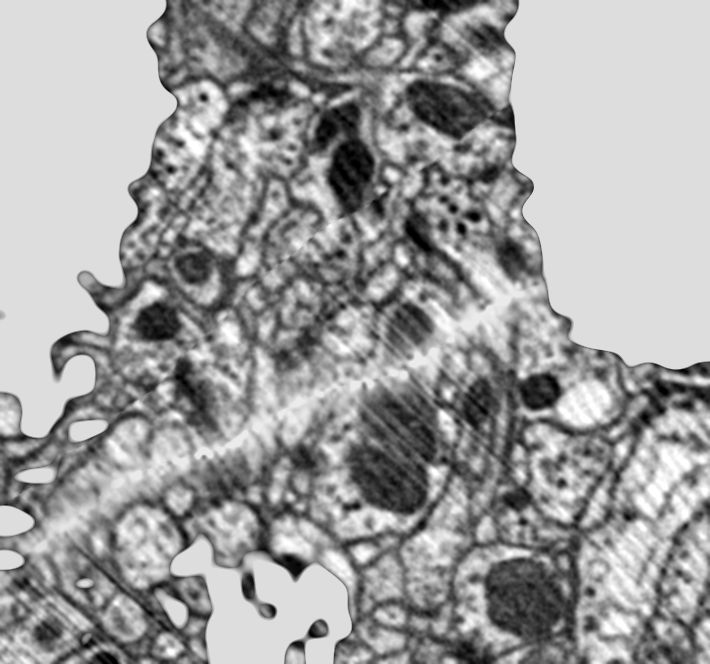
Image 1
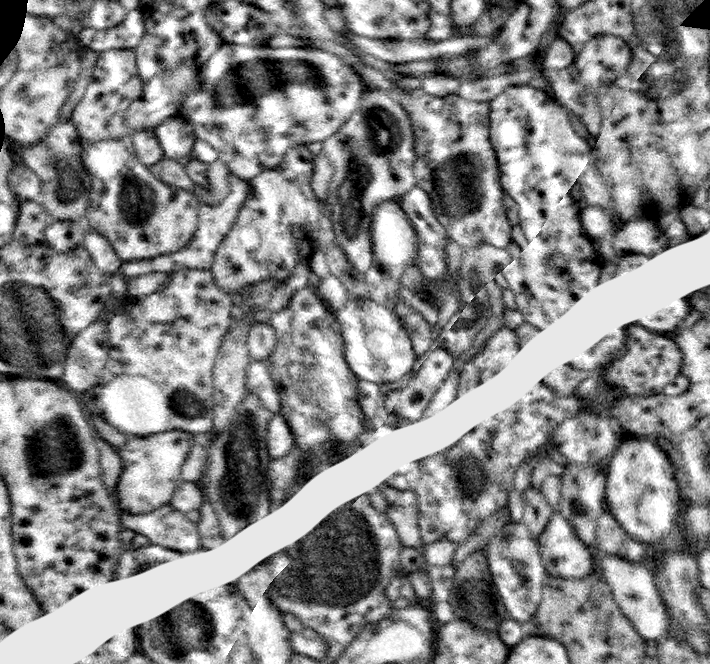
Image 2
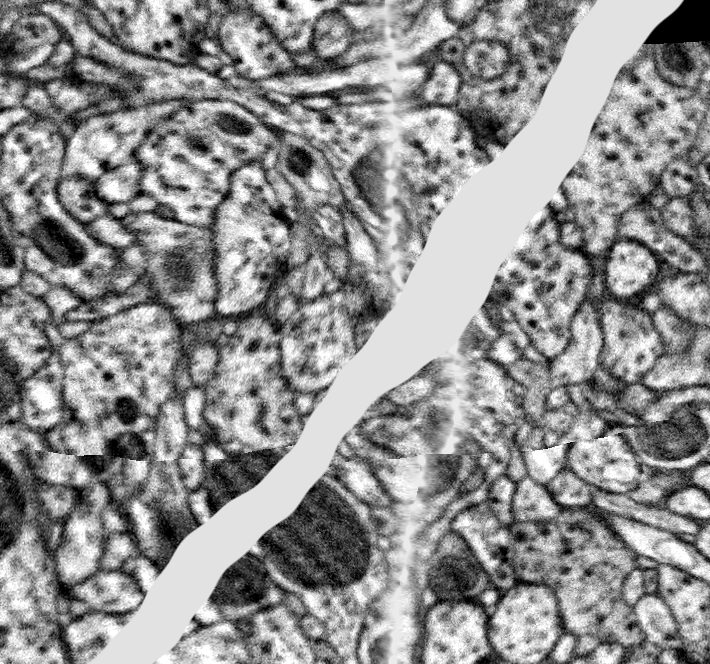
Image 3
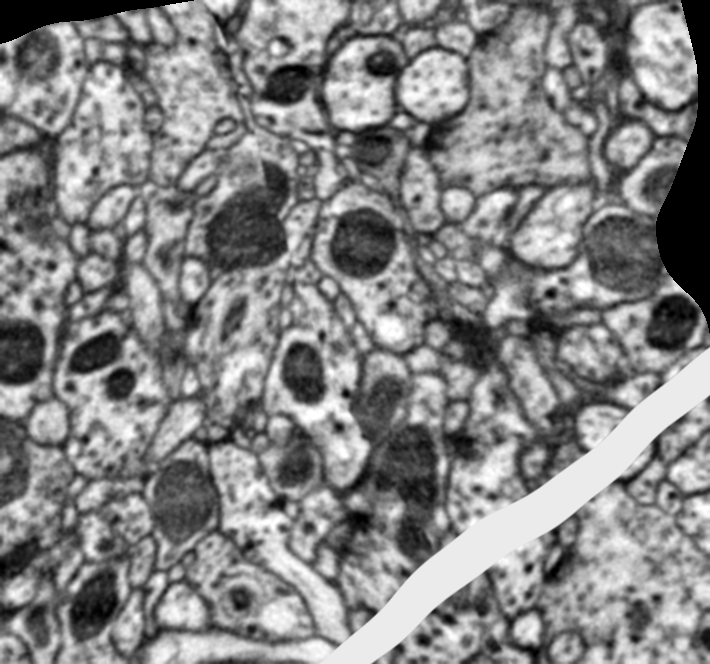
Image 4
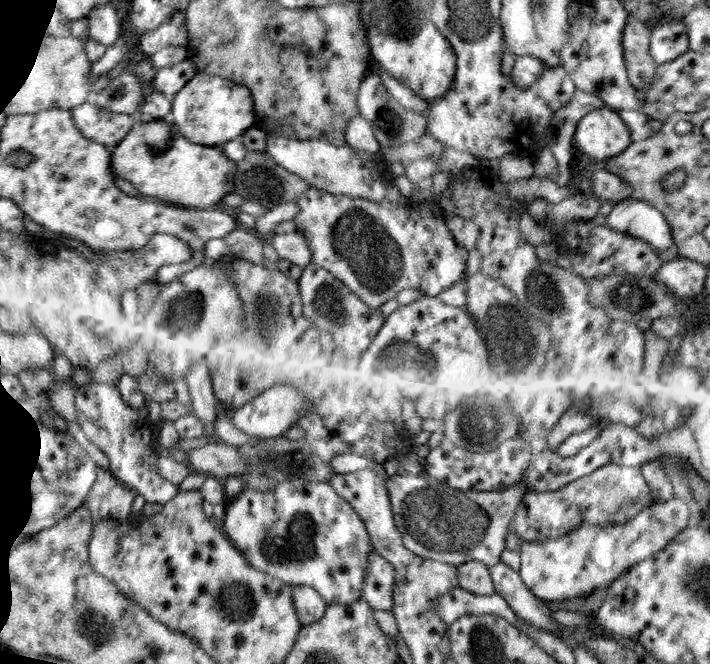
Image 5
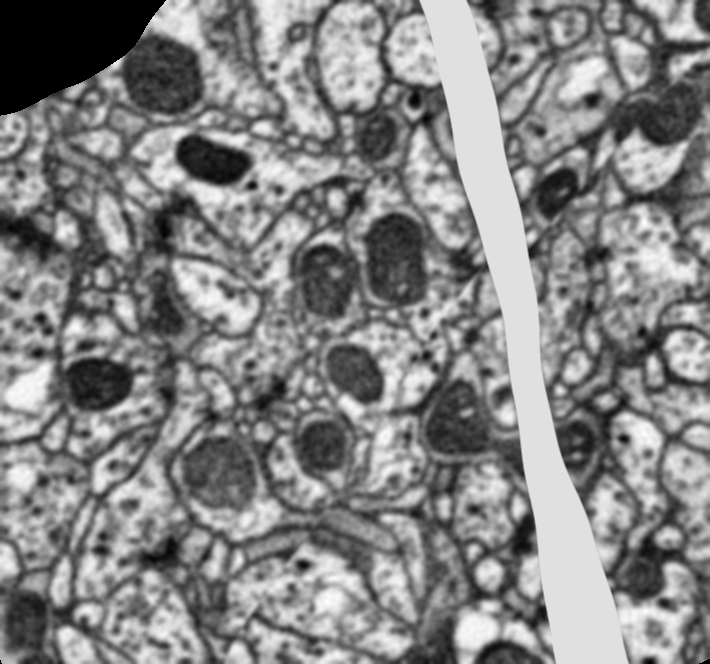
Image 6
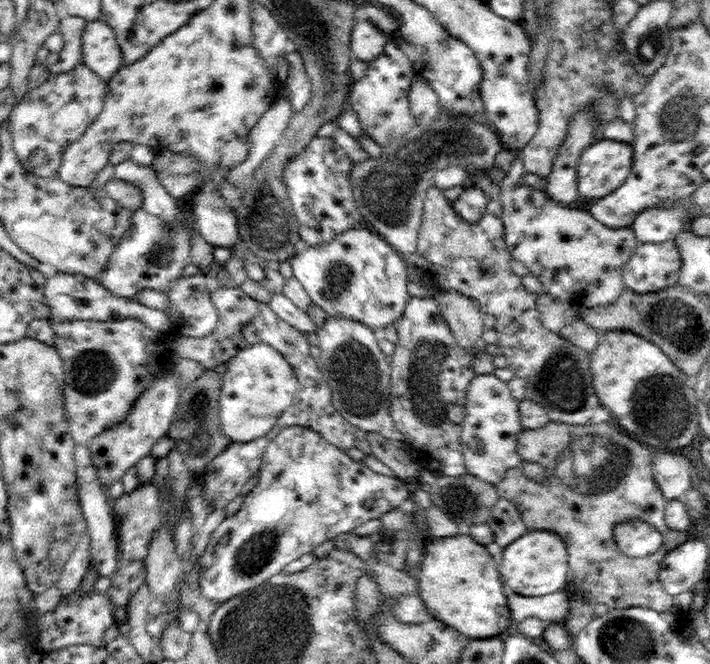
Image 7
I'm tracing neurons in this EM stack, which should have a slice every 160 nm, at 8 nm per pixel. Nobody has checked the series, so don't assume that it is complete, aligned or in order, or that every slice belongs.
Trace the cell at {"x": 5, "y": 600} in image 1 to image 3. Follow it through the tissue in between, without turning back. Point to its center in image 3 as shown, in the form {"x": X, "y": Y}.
{"x": 653, "y": 616}

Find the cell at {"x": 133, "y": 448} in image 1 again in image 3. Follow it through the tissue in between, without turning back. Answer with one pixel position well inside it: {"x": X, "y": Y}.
{"x": 531, "y": 504}

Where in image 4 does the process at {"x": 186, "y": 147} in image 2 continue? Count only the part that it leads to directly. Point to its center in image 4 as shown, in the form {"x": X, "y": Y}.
{"x": 175, "y": 606}

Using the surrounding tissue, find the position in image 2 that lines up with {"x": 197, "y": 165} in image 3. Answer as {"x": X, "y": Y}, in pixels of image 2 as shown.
{"x": 260, "y": 120}

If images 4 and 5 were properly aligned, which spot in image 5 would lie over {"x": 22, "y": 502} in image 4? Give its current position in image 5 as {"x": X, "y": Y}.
{"x": 357, "y": 655}

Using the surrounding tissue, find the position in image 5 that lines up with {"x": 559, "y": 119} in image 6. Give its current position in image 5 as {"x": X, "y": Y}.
{"x": 331, "y": 83}

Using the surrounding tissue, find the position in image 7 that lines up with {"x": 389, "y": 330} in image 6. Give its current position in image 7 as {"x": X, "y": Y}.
{"x": 389, "y": 325}

